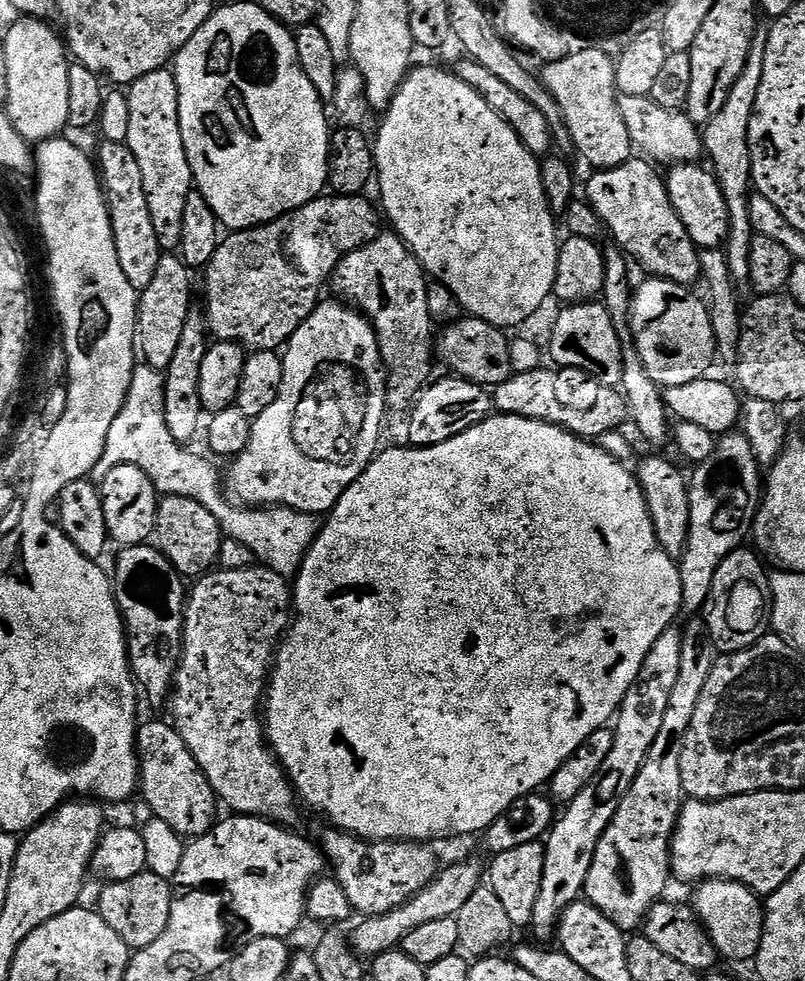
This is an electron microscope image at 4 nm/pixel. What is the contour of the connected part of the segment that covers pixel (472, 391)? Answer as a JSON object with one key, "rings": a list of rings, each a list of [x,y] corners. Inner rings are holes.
{"rings":[[[445,375],[445,380],[437,379],[429,383],[420,393],[411,409],[412,421],[408,424],[407,443],[414,448],[438,446],[488,419],[494,412],[494,396],[483,384],[462,380],[459,376]]]}

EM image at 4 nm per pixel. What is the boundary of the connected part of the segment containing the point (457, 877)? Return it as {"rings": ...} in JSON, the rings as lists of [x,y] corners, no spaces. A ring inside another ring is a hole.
{"rings":[[[464,860],[461,864],[452,864],[448,872],[441,871],[421,892],[417,892],[405,904],[382,916],[370,916],[361,919],[360,925],[350,932],[350,943],[364,958],[375,958],[383,952],[391,952],[403,945],[406,934],[418,930],[426,922],[438,922],[438,918],[456,916],[466,906],[466,901],[474,895],[486,880],[486,868],[476,860]]]}

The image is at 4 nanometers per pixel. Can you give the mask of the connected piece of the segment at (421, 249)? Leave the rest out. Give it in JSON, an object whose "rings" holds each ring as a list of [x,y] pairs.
{"rings":[[[413,67],[381,120],[384,121],[380,124],[380,133],[374,136],[374,172],[378,177],[378,184],[380,180],[379,203],[387,223],[389,220],[396,227],[393,228],[395,235],[407,244],[433,281],[445,284],[455,294],[465,313],[471,314],[477,320],[490,322],[495,328],[505,330],[511,330],[515,324],[526,323],[547,302],[548,296],[550,300],[553,295],[552,287],[558,270],[561,246],[561,241],[556,240],[558,220],[552,215],[546,202],[546,190],[542,186],[538,157],[520,141],[519,134],[493,110],[482,98],[482,94],[478,94],[478,90],[466,86],[466,82],[462,82],[462,78],[458,78],[451,71],[443,72],[440,68]]]}

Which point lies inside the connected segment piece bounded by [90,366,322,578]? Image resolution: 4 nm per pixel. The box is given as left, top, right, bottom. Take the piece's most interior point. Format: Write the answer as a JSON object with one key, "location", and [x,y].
{"location":[281,538]}

